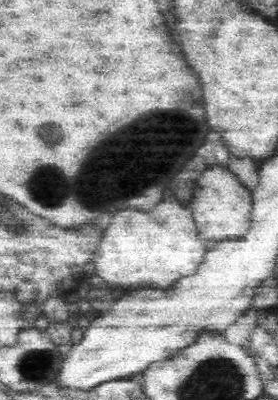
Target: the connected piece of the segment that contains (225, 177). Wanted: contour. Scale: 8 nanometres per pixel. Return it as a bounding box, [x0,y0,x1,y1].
[190,162,253,239]

